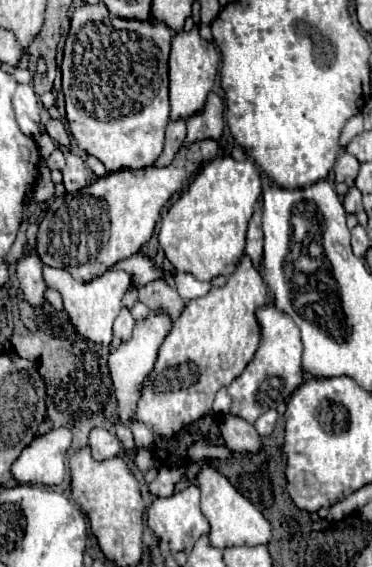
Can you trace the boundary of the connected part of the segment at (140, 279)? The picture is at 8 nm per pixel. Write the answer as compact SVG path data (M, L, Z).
M134 254L130 256L128 260L122 260L118 262L114 268L120 268L120 270L128 270L132 278L132 283L136 287L144 286L150 283L150 280L164 279L168 285L175 287L173 277L162 274L160 270L154 268L154 262L150 262L148 258L144 258L142 254Z

